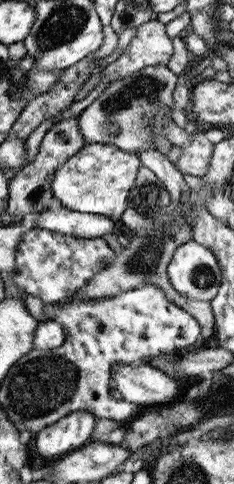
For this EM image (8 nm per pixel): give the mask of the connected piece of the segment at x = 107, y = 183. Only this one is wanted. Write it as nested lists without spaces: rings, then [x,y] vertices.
[[[88,143],[52,175],[53,198],[58,198],[61,206],[69,210],[96,213],[116,221],[126,210],[128,195],[136,182],[140,165],[138,154],[126,152],[112,144]]]

